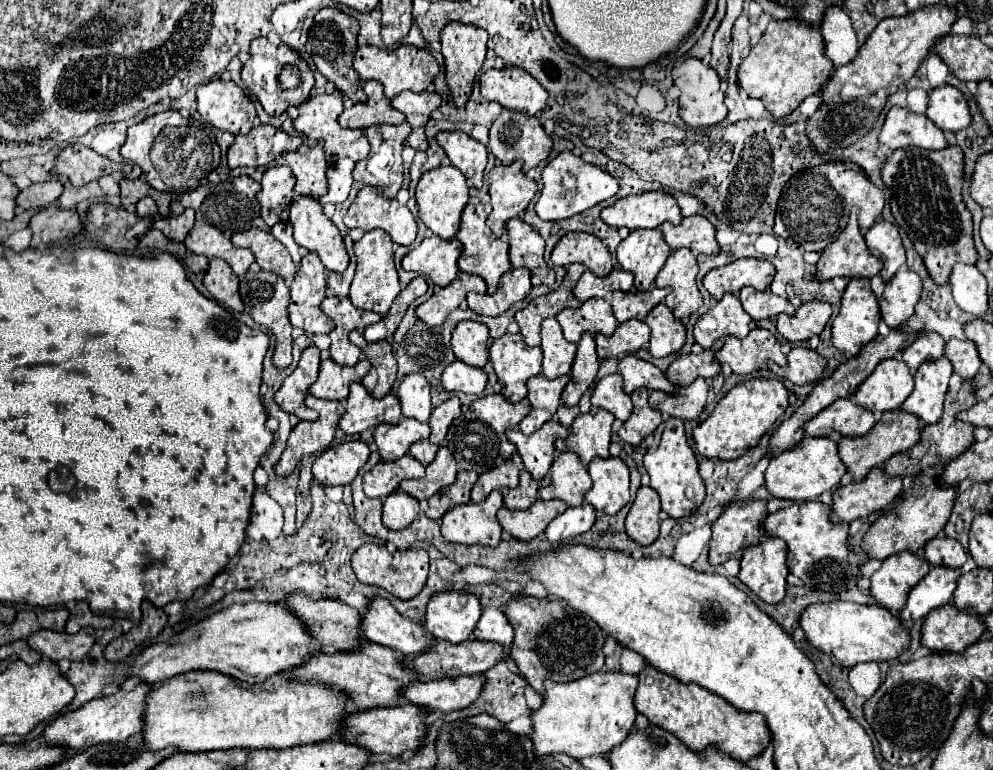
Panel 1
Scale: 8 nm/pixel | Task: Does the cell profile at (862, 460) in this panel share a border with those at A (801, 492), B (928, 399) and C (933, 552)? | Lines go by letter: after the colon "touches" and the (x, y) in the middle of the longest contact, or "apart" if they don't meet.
A: touches (839, 456)
B: touches (913, 415)
C: apart

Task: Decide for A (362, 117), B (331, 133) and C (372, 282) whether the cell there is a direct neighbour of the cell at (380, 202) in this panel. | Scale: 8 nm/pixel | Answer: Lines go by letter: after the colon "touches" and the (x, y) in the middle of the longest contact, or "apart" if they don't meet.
A: apart
B: apart
C: touches (385, 231)

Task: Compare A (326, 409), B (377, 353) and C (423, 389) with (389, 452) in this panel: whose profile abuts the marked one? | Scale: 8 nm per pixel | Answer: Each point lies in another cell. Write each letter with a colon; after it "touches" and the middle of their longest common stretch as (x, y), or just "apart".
A: apart
B: apart
C: touches (414, 418)

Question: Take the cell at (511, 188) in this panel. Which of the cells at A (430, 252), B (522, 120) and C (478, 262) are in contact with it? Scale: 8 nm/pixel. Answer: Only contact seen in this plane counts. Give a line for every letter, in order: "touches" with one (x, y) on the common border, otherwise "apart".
A: apart
B: touches (514, 161)
C: touches (487, 218)

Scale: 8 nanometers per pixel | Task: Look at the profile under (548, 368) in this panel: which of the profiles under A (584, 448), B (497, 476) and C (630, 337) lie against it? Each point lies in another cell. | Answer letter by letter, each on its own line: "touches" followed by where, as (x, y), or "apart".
A: apart
B: apart
C: apart

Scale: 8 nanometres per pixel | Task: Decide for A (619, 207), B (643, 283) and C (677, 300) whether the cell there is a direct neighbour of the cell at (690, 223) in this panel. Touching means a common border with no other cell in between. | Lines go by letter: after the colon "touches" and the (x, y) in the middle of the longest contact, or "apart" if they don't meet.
A: touches (671, 222)
B: touches (666, 242)
C: touches (686, 247)

